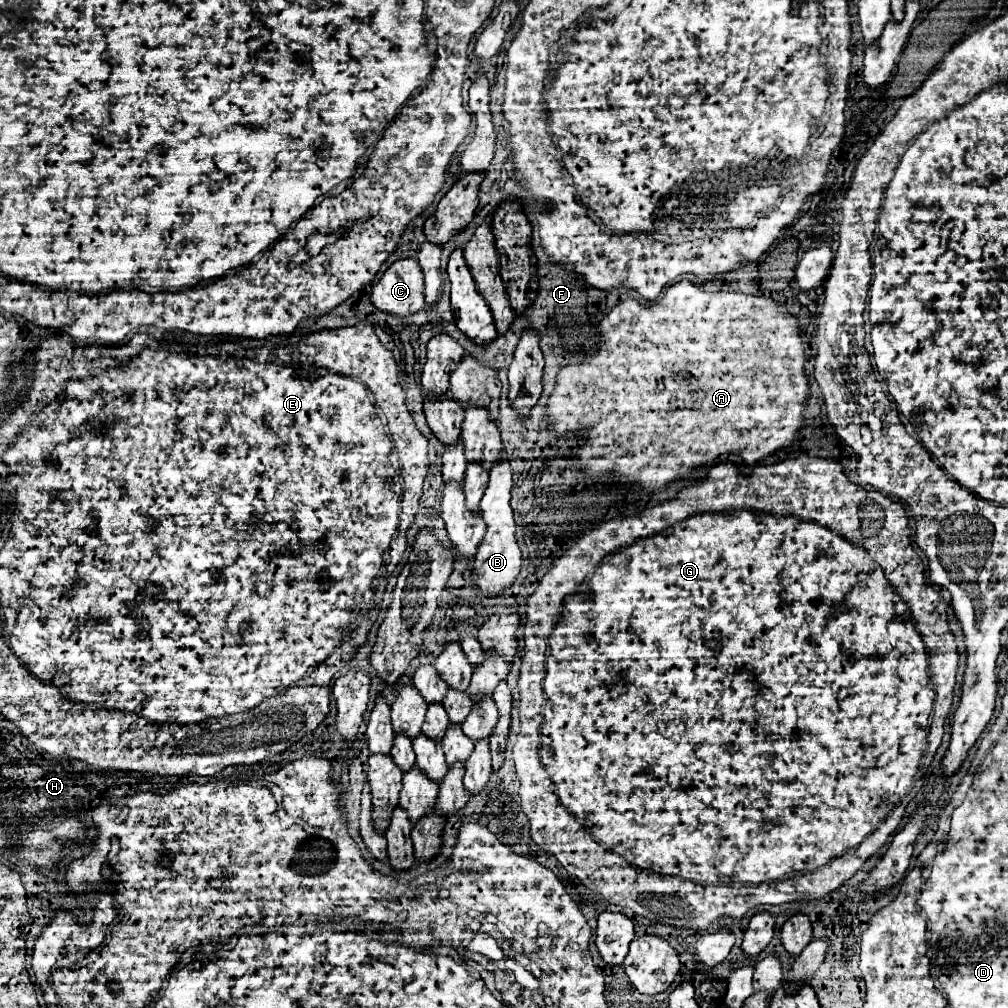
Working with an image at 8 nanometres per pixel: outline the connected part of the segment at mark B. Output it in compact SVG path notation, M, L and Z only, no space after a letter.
M500 452L500 460L496 464L492 464L490 468L490 482L488 488L484 492L484 498L480 502L480 510L484 514L484 522L486 522L486 534L484 540L480 542L480 548L476 552L474 558L474 570L476 570L476 586L482 590L482 596L500 596L504 594L504 588L508 588L514 578L520 572L520 564L522 564L522 554L520 548L516 544L514 538L514 516L512 516L512 508L510 508L510 490L512 490L512 472L510 472L510 464L504 456L504 452Z

